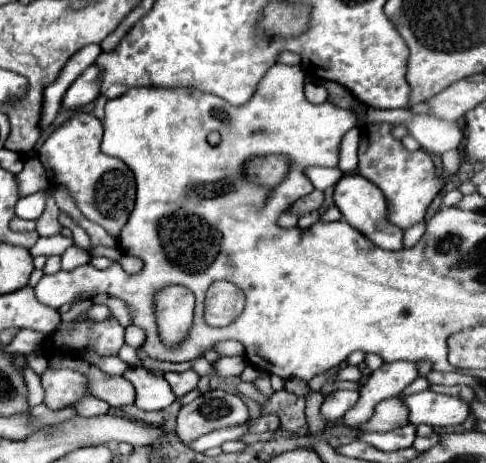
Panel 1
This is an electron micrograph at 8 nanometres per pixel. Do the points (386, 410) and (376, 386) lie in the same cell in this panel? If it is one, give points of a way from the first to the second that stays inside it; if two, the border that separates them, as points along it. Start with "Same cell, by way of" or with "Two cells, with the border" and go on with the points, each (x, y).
Two cells, with the border (358, 429), (359, 425), (362, 425), (365, 421), (368, 421), (373, 416), (374, 408), (381, 401), (393, 397), (402, 396)

